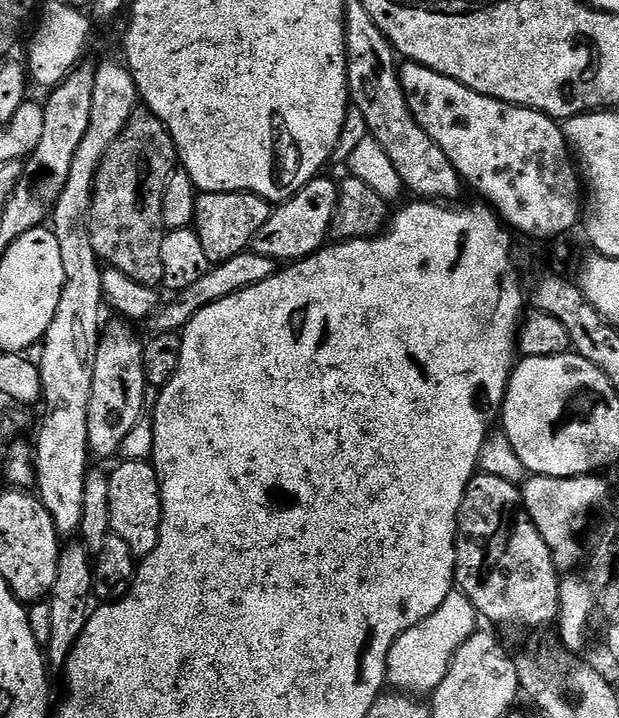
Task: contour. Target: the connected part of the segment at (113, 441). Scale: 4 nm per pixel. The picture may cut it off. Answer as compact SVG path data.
M116 318L112 325L103 329L98 354L94 362L94 386L90 392L90 414L88 415L88 451L93 457L116 456L126 434L134 430L145 419L144 412L144 344L139 340L123 319Z

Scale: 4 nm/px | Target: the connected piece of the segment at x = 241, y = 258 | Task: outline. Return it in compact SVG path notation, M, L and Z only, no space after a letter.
M251 250L238 254L221 264L211 265L208 272L202 274L202 278L198 278L198 282L194 282L194 286L186 286L186 290L175 293L171 297L172 301L169 304L167 302L160 304L159 308L151 316L151 331L153 333L180 332L191 322L194 314L198 314L198 310L202 310L222 298L230 298L250 286L258 286L258 282L266 282L266 278L273 276L277 270L277 261L273 260L271 256L258 254Z

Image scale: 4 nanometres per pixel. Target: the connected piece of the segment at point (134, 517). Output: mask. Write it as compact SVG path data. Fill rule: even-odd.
M124 460L116 469L111 469L110 482L110 526L122 542L127 542L130 550L138 558L150 555L160 541L162 522L162 498L160 480L156 469L148 460Z

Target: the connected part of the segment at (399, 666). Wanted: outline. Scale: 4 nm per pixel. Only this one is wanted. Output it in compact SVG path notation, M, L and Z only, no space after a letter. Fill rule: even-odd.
M453 590L446 598L446 602L442 602L442 606L438 606L438 610L434 610L434 614L430 614L430 618L418 622L418 626L406 630L396 639L388 655L387 683L408 694L424 694L420 692L431 694L435 692L442 682L442 678L446 678L446 674L452 668L452 660L455 659L457 650L478 631L476 620L478 621L478 613L470 602L470 598L466 598L459 590Z

